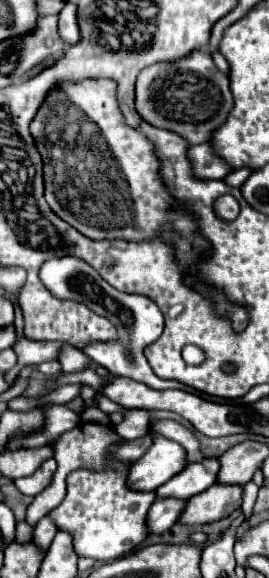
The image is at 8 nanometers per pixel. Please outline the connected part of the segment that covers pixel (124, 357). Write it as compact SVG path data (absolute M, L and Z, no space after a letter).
M63 256L63 258L53 258L43 264L41 268L41 280L43 284L51 290L51 294L59 296L61 299L85 300L85 304L93 312L103 312L105 318L109 318L119 332L119 342L109 342L109 344L89 344L83 352L95 362L105 366L113 376L127 376L133 380L147 384L155 390L180 389L196 393L196 390L185 387L175 380L161 380L155 376L151 366L147 364L143 356L143 348L157 340L163 332L163 314L161 310L145 296L133 296L133 294L123 294L109 286L87 262L75 258L75 256Z

